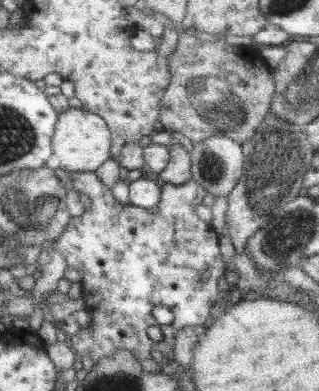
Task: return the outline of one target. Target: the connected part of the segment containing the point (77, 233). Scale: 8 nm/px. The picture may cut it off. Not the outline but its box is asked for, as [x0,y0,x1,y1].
[49,172,225,374]

